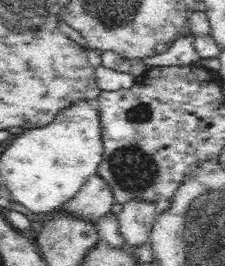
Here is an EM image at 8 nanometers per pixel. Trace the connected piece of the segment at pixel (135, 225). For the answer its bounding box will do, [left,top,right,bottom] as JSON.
[116,198,157,246]

